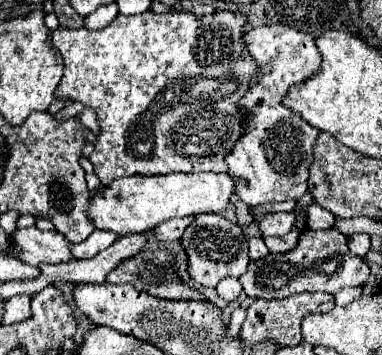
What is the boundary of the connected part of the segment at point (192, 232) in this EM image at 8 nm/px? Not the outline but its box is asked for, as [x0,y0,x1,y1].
[182,213,250,287]

